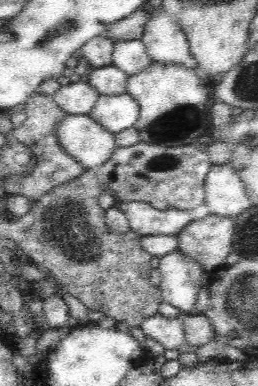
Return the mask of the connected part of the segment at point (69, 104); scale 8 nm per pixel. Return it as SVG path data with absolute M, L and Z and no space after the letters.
M81 80L61 86L52 97L67 114L88 114L99 94L86 80Z

